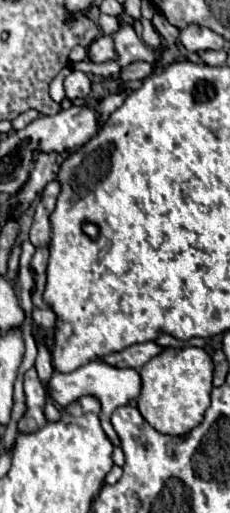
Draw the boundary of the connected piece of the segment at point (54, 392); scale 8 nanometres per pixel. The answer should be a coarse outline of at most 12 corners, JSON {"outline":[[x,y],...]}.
{"outline":[[91,361],[53,371],[47,393],[61,407],[81,395],[101,401],[101,423],[115,447],[111,413],[137,399],[135,369]]}

